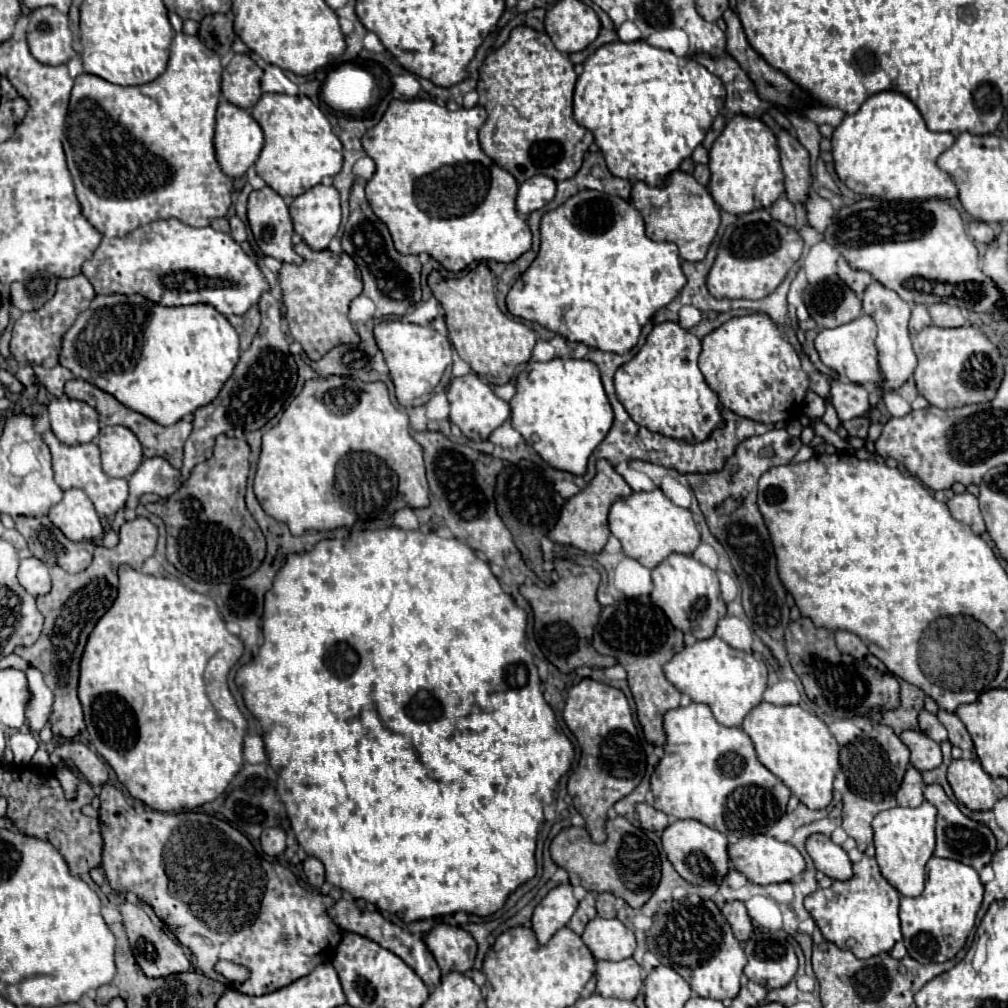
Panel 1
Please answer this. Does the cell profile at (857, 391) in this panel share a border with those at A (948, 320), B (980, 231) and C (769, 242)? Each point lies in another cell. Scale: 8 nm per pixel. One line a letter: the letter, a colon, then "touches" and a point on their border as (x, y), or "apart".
A: apart
B: apart
C: apart

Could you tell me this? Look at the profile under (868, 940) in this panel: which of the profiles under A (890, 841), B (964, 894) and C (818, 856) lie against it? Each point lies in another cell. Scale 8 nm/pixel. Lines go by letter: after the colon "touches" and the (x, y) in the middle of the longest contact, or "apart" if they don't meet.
A: touches (885, 878)
B: touches (899, 918)
C: touches (846, 879)

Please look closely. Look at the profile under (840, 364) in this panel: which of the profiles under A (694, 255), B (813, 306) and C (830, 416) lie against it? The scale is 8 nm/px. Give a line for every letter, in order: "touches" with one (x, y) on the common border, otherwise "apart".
A: apart
B: touches (841, 324)
C: apart

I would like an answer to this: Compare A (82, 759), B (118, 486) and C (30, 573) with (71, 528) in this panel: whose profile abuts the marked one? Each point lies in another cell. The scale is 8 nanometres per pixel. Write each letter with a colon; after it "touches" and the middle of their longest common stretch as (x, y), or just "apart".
A: apart
B: touches (84, 493)
C: apart

